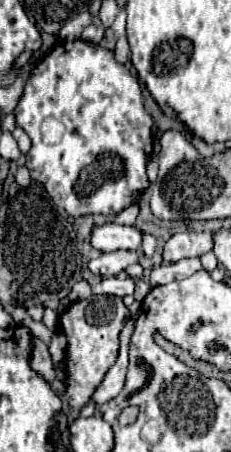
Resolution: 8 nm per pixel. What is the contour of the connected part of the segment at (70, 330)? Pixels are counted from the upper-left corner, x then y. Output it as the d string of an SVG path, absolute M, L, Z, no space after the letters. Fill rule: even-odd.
M94 295L84 301L72 303L58 319L60 331L68 339L64 367L68 381L68 403L72 407L84 407L94 395L96 387L102 383L106 371L116 363L118 357L118 335L128 319L128 307L120 297Z

